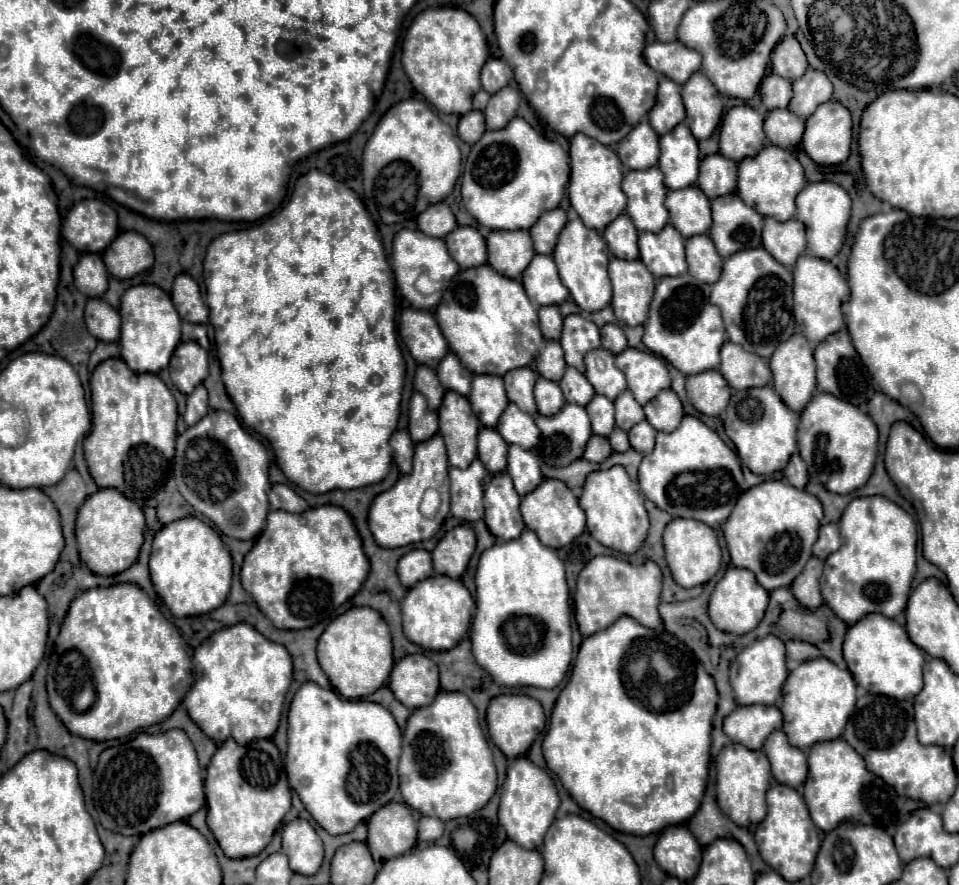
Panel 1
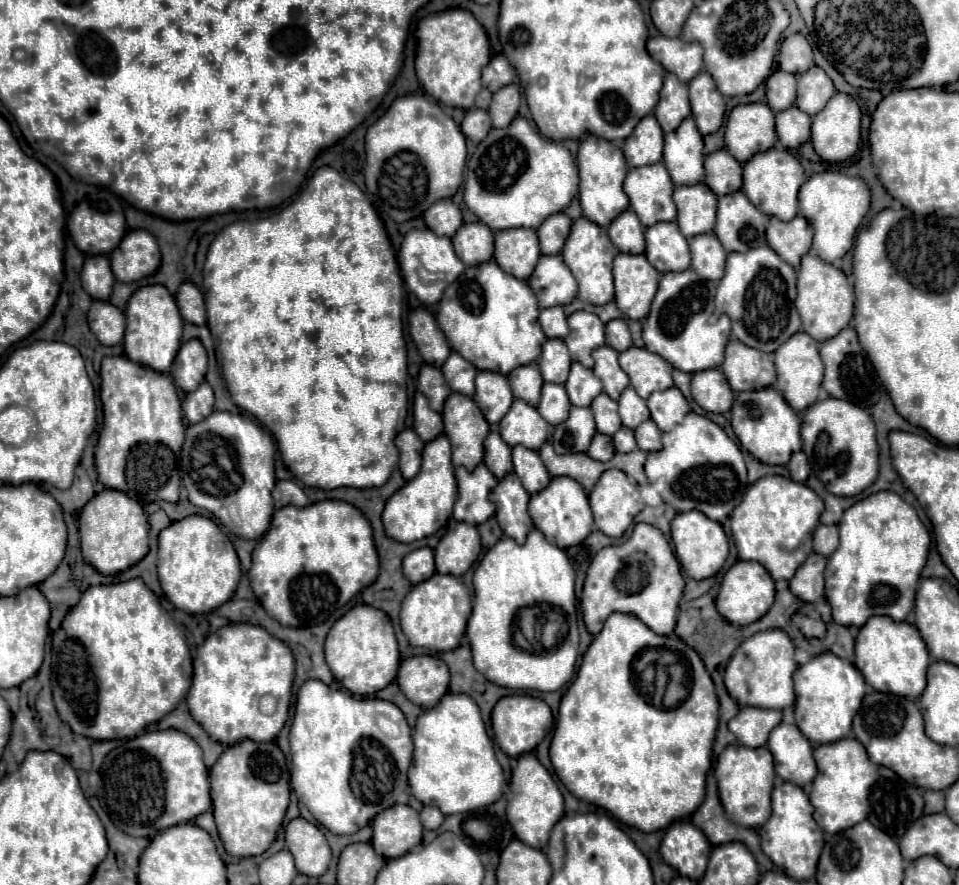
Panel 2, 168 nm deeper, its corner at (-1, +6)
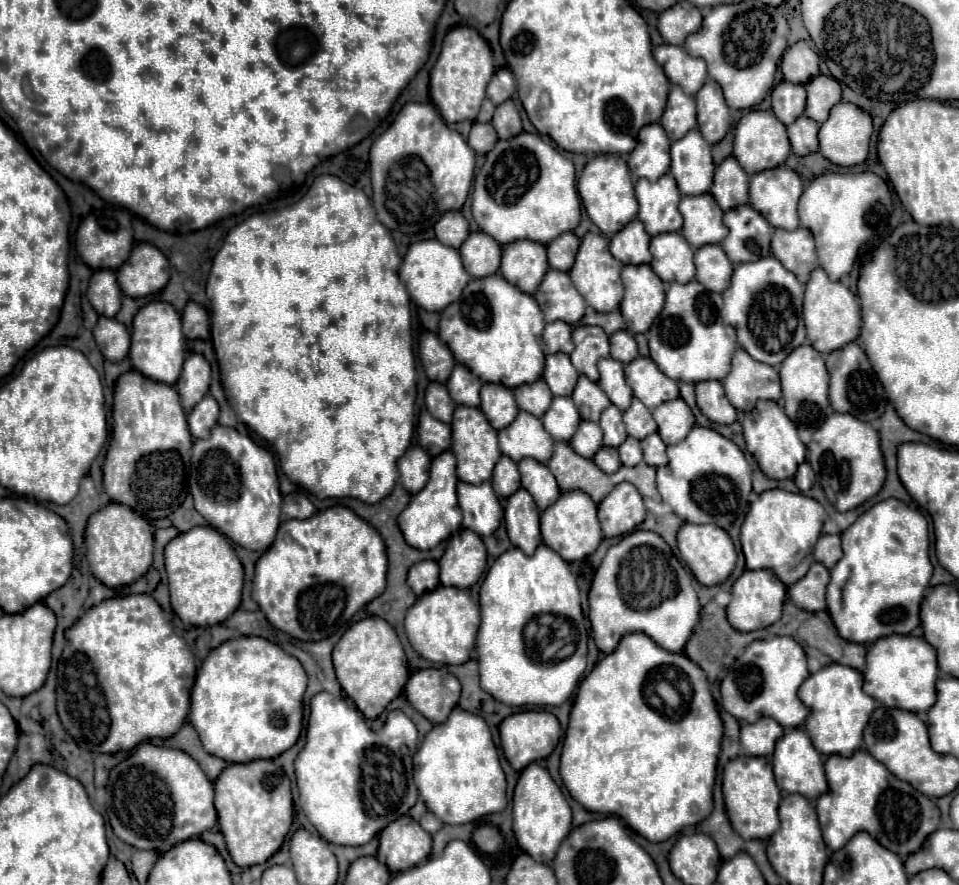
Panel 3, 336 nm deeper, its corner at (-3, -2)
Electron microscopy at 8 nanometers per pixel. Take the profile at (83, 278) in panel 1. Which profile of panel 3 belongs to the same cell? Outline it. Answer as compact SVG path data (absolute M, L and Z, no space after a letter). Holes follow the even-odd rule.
M99 269L91 275L87 299L95 307L99 315L115 317L115 313L121 307L121 291L115 279L115 271L111 269Z

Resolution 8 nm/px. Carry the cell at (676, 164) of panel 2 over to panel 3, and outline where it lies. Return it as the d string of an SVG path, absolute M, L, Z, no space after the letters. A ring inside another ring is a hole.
M691 129L683 139L671 145L671 175L683 195L701 195L709 191L713 169L711 147L699 135L699 129Z

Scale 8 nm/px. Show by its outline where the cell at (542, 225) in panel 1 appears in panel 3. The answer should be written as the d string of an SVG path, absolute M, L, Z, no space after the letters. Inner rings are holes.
M563 233L547 245L547 259L551 269L569 271L575 261L575 251L579 249L579 239L573 233Z

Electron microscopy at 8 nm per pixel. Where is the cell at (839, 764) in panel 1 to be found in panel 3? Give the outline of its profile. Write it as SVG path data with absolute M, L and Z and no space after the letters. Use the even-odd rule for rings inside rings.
M863 749L855 751L851 757L831 755L825 761L825 775L827 775L829 791L817 799L817 811L823 813L823 819L831 819L831 821L819 821L819 825L821 825L827 847L833 851L843 847L843 843L847 843L857 831L867 831L871 837L875 837L879 843L883 843L887 849L895 851L897 855L901 855L905 859L907 855L911 855L911 851L917 851L921 847L923 839L931 831L935 831L939 827L939 809L937 809L935 801L931 801L923 793L915 791L909 783L907 785L901 783L873 755L869 755Z

